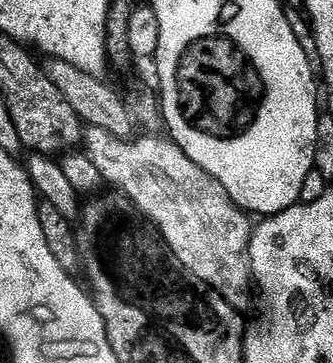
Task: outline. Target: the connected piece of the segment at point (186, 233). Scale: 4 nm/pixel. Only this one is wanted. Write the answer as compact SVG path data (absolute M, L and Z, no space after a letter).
M87 127L84 132L84 152L100 170L105 183L123 192L155 228L170 248L170 253L196 278L214 288L236 309L245 310L250 304L252 292L252 273L250 271L250 233L251 217L238 205L233 204L229 194L210 177L188 154L184 154L181 145L162 136L142 136L123 138L108 134L108 130Z

